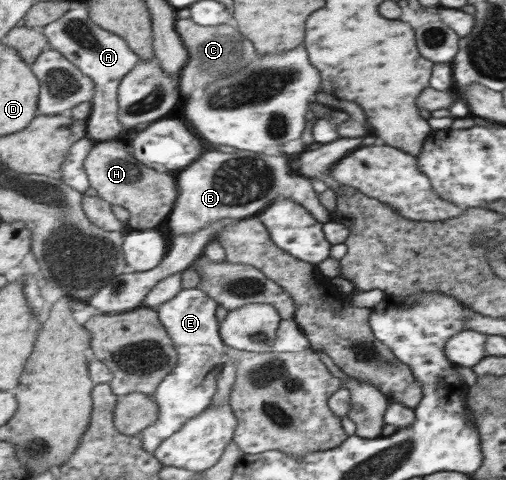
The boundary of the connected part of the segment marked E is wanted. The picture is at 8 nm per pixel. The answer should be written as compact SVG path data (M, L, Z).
M196 287L182 289L172 300L158 307L161 323L169 331L176 346L178 362L158 387L158 424L150 426L140 436L144 450L156 453L158 447L172 434L180 431L195 416L211 406L213 394L217 389L217 378L221 368L227 363L228 347L220 342L218 320L216 320L216 302L208 293L196 290Z

